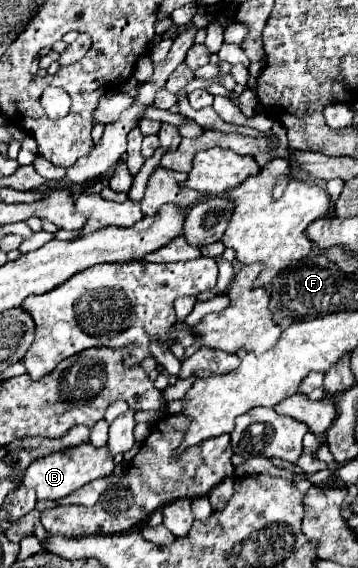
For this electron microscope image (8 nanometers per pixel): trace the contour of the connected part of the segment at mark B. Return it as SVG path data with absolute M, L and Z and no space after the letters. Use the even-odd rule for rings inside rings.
M88 442L88 444L80 444L76 448L64 448L60 452L54 452L54 454L48 454L44 458L34 460L24 470L22 486L34 488L36 494L38 494L38 500L60 500L60 498L66 498L68 494L72 494L74 490L82 488L90 480L110 476L112 472L114 472L114 462L108 454L108 448L106 446L94 448Z

